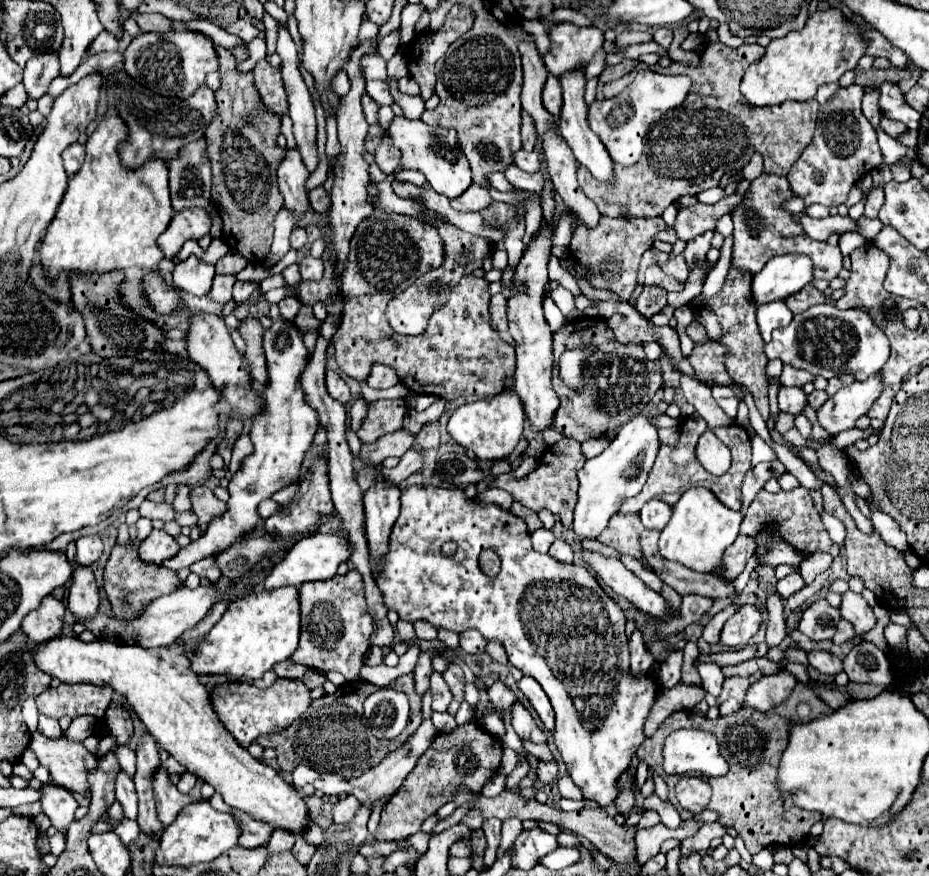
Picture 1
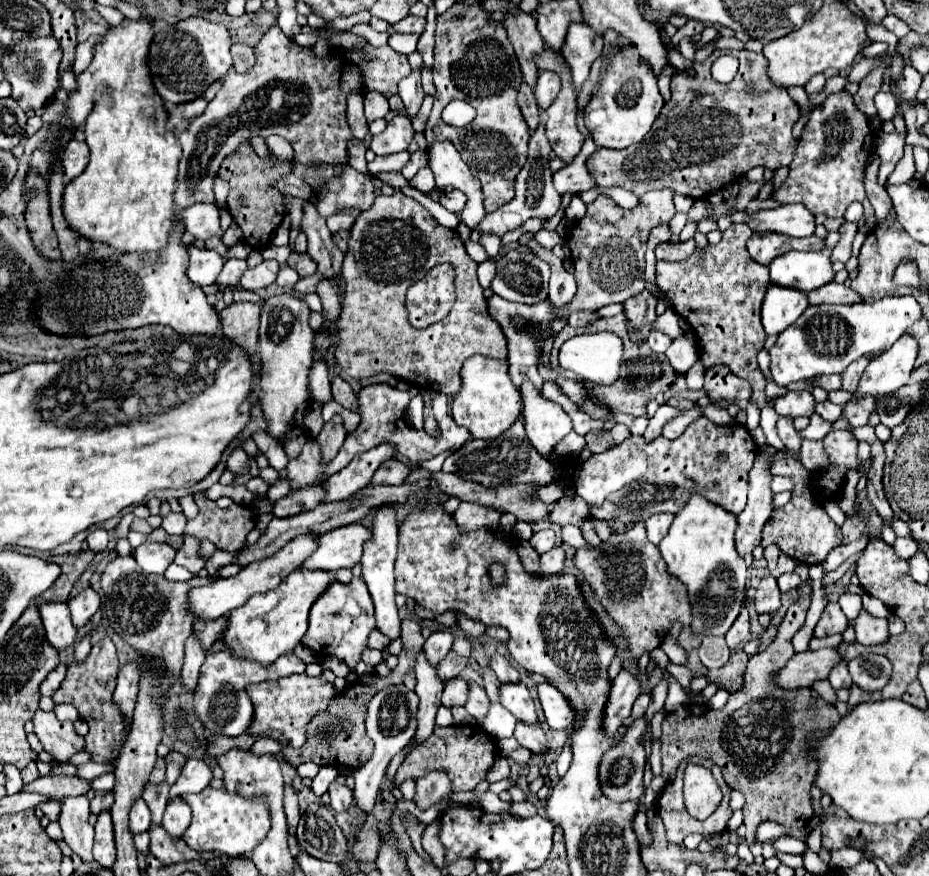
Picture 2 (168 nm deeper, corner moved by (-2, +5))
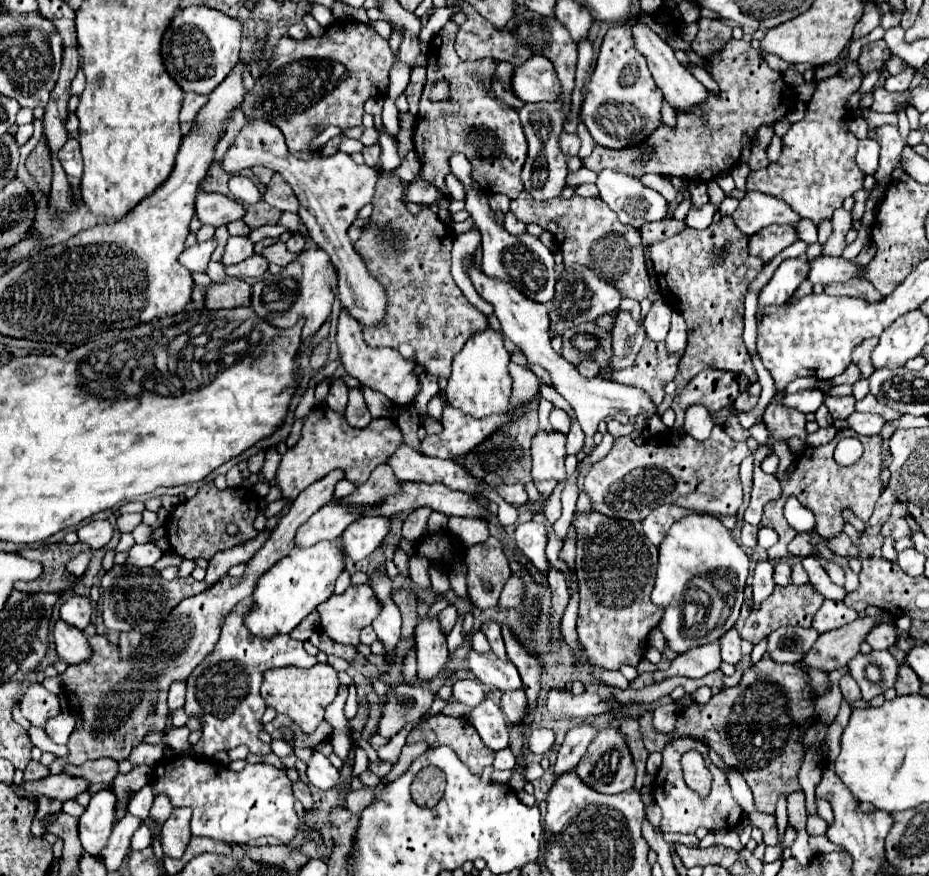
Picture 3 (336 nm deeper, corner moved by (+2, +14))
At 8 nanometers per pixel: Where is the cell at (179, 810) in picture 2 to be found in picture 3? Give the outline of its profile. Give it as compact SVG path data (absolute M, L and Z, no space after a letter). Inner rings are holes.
M174 808L170 818L162 824L162 850L166 856L180 858L190 842L190 816L188 808Z

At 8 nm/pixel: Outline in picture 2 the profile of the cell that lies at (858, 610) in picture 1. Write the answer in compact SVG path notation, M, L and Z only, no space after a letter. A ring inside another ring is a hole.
M860 611L858 619L854 621L854 629L856 629L856 641L860 645L882 645L888 641L890 633L888 633L888 621L886 619L876 619L872 615L868 615L866 611Z

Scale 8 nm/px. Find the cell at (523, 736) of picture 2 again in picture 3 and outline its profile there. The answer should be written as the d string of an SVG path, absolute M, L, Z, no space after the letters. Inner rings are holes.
M516 690L516 692L506 692L500 700L500 708L506 714L506 720L510 724L520 724L522 718L528 714L528 698L524 694L524 690Z

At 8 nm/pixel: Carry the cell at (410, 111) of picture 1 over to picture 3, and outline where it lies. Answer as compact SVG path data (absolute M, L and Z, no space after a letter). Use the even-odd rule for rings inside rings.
M358 20L336 22L320 38L294 40L282 36L266 70L256 78L254 88L246 92L236 110L242 110L246 120L268 118L282 130L290 152L312 152L310 146L324 128L338 126L346 130L362 124L364 102L386 94L394 64L396 54L390 50L388 40Z

